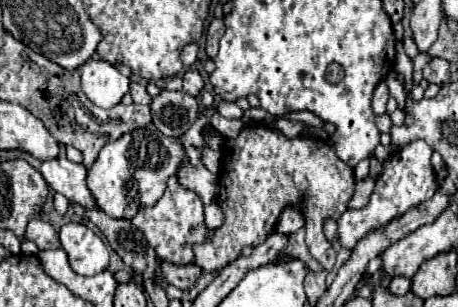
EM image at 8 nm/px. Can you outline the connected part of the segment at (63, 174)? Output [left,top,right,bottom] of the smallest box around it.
[40,155,96,209]

